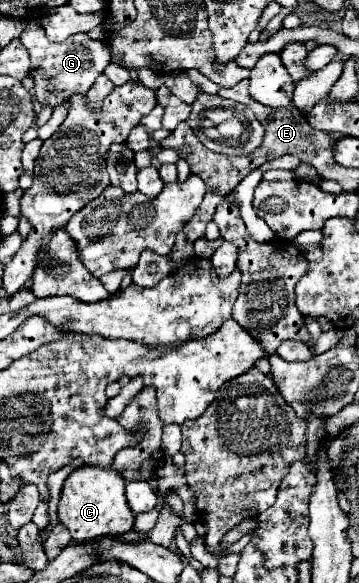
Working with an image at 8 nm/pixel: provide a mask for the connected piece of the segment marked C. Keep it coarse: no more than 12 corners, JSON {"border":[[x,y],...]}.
{"border":[[81,466],[59,520],[75,542],[125,534],[135,514],[113,468]]}

